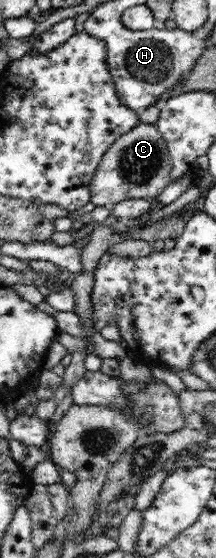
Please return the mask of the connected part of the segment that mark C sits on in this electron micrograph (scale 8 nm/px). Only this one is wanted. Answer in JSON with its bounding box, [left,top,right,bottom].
[90,123,172,206]

